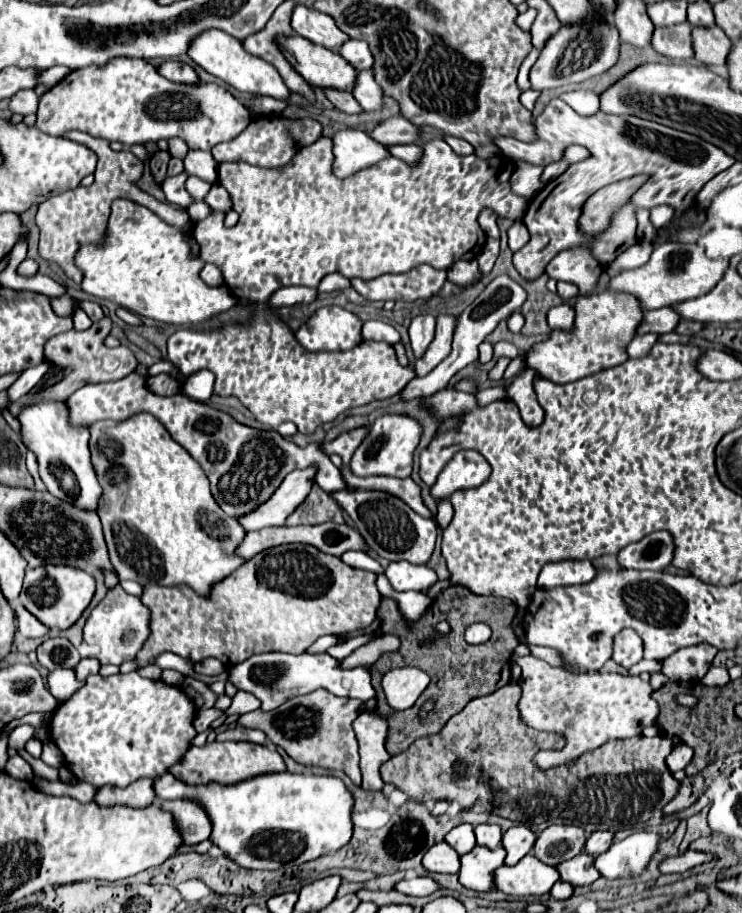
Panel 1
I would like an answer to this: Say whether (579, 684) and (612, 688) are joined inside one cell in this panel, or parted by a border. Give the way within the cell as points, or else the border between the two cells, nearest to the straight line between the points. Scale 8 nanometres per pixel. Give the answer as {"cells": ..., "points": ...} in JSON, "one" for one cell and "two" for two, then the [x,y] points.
{"cells":"one","points":[[587,691]]}

